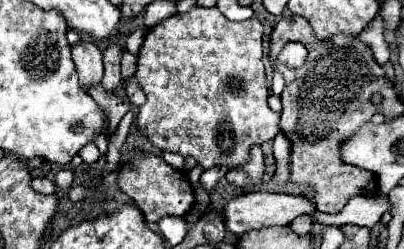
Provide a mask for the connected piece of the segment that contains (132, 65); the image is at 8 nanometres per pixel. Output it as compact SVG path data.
M125 52L123 54L123 62L121 62L121 74L123 74L123 78L133 76L135 70L137 70L137 56L131 54L131 52Z

